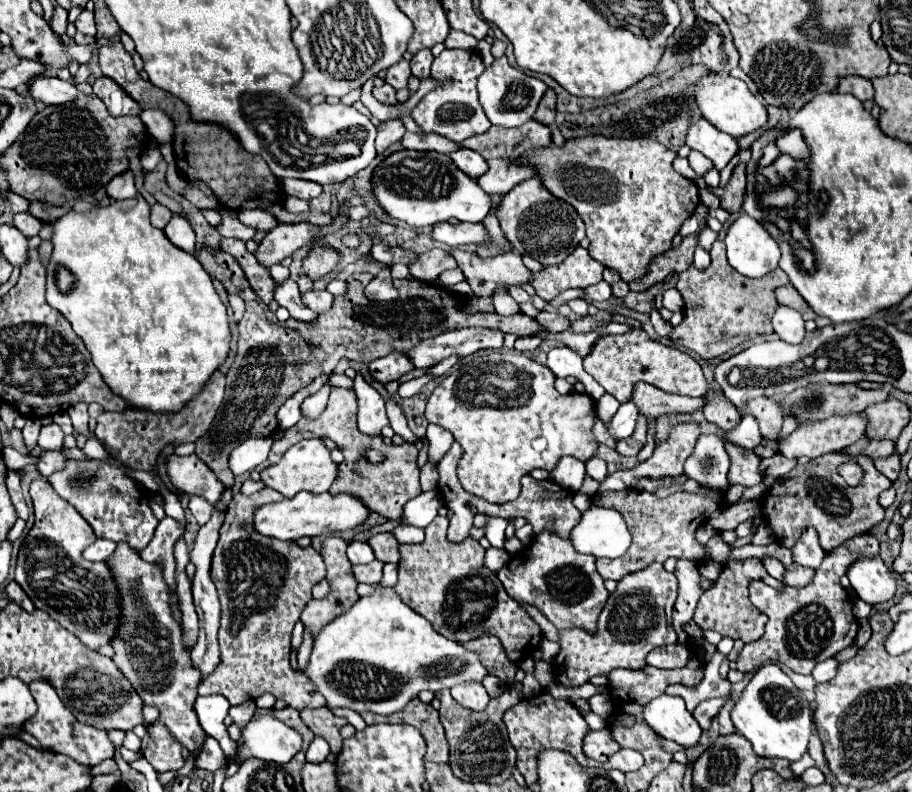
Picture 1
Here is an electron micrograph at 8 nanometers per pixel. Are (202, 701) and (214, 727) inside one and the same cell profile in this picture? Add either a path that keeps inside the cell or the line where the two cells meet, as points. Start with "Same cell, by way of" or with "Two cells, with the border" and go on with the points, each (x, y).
Same cell, by way of (208, 714)

